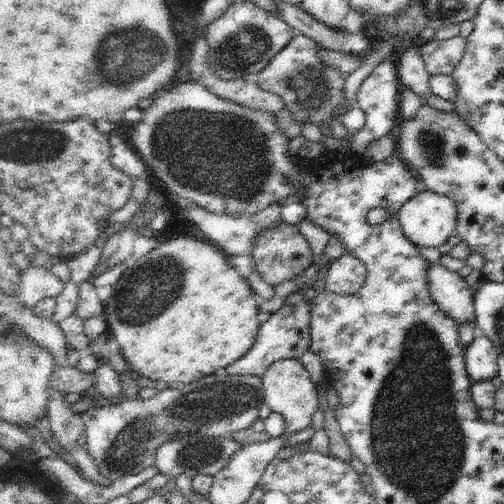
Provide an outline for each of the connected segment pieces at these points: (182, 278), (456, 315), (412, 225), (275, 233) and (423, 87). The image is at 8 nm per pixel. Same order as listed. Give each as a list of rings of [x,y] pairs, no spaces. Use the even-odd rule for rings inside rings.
[[[179,235],[129,264],[122,282],[116,284],[116,296],[106,303],[106,317],[131,367],[153,381],[176,388],[227,369],[255,347],[263,330],[258,320],[261,301],[248,277],[230,264],[229,252],[209,238]]]
[[[440,263],[431,264],[428,276],[432,296],[439,308],[460,326],[475,323],[476,290],[468,286],[457,272],[450,272]]]
[[[426,189],[417,194],[400,211],[408,238],[421,248],[446,244],[459,220],[456,207],[451,198],[440,193]]]
[[[283,222],[278,229],[266,231],[262,237],[259,237],[252,258],[254,267],[260,272],[262,278],[276,288],[281,282],[301,275],[309,266],[312,266],[314,262],[312,256],[314,252],[310,242],[292,225]]]
[[[411,47],[402,55],[398,69],[401,82],[419,95],[422,103],[426,105],[432,94],[429,85],[431,76],[426,70],[422,49]]]

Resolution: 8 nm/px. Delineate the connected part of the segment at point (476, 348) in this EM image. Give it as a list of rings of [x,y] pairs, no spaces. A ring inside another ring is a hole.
[[[477,334],[472,345],[465,349],[466,372],[475,382],[491,381],[497,376],[497,352],[492,341]]]

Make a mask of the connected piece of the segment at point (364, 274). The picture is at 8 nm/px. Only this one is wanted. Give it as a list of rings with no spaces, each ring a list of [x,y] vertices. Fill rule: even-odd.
[[[346,252],[344,256],[331,263],[325,278],[328,292],[338,295],[359,293],[367,283],[369,265],[355,254]]]

